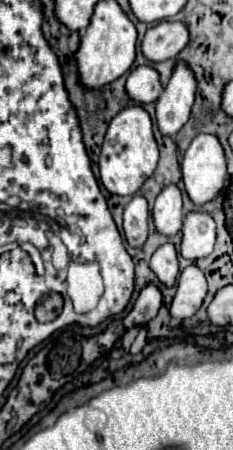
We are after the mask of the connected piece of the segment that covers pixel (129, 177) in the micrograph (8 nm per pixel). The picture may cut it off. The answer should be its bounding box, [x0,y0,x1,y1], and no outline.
[100,106,158,196]

